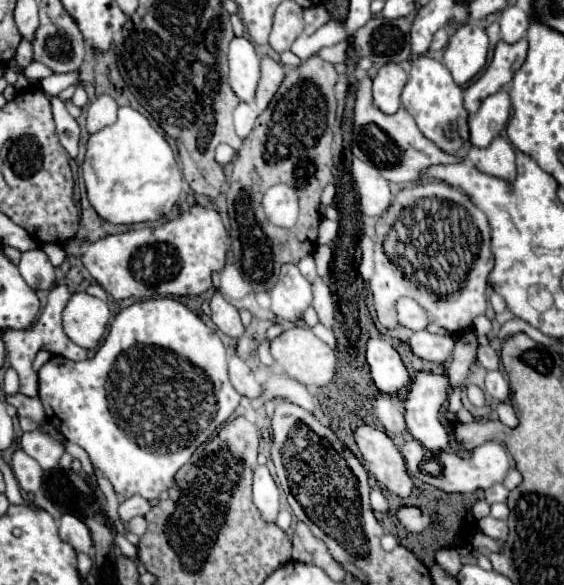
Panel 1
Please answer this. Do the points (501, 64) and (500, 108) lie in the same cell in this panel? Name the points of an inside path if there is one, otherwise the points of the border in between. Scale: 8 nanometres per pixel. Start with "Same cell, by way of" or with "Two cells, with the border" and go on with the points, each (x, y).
Two cells, with the border (470, 116), (476, 115), (482, 102), (488, 96), (492, 96), (492, 94), (496, 94), (500, 90), (508, 89)

